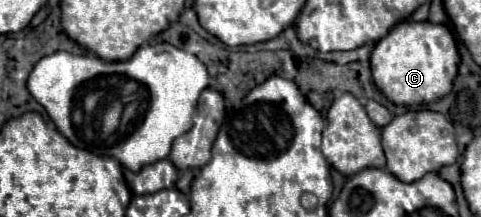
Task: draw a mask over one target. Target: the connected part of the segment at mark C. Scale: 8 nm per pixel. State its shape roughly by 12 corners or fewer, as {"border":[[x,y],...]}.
{"border":[[397,23],[375,85],[397,105],[445,97],[459,53],[445,25]]}

